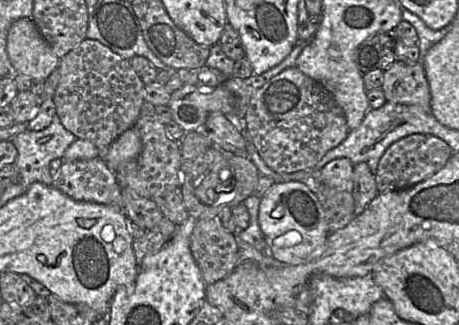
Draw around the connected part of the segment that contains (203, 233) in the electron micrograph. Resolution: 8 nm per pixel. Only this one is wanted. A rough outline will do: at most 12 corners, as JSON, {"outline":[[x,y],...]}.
{"outline":[[219,217],[196,221],[190,251],[206,285],[239,264]]}

